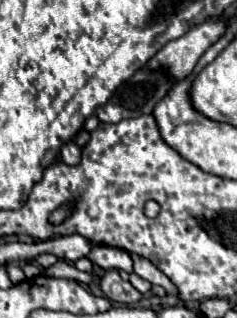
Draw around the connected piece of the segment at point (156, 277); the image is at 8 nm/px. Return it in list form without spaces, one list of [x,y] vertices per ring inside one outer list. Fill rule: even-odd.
[[[131,254],[131,258],[133,258],[133,264],[135,264],[135,272],[137,272],[137,276],[149,280],[151,284],[159,284],[159,286],[163,286],[163,288],[167,290],[167,294],[177,296],[177,288],[173,288],[173,282],[171,282],[163,272],[159,272],[149,260],[145,260],[145,258],[141,258],[141,256],[135,256],[135,254]]]

